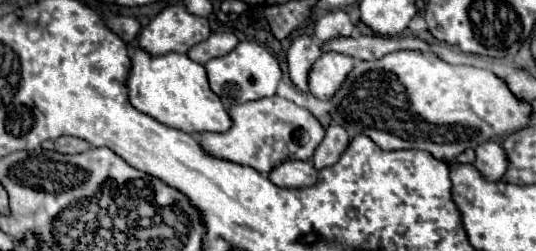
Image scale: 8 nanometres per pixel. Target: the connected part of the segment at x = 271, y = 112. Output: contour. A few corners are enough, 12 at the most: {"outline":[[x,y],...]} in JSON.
{"outline":[[279,95],[235,105],[203,149],[263,175],[325,135]]}

